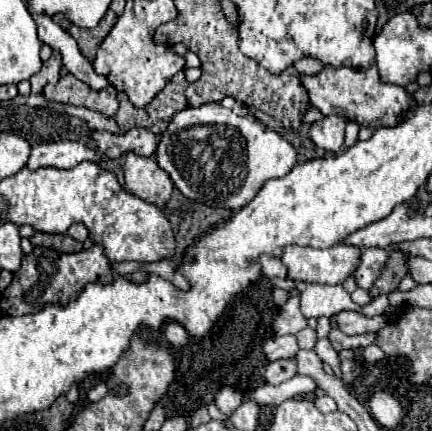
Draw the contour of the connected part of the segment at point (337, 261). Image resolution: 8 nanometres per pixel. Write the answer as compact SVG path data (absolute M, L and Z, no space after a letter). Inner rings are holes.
M336 244L330 248L288 246L282 254L288 268L288 278L296 282L338 284L344 282L360 264L360 248L350 244Z

